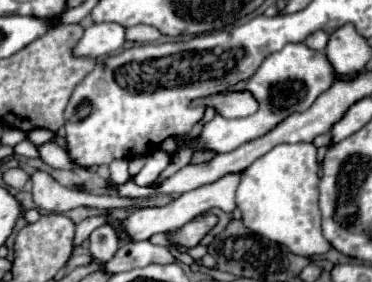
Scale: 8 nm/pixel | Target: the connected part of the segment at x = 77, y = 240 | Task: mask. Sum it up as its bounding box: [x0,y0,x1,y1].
[74,216,106,246]

